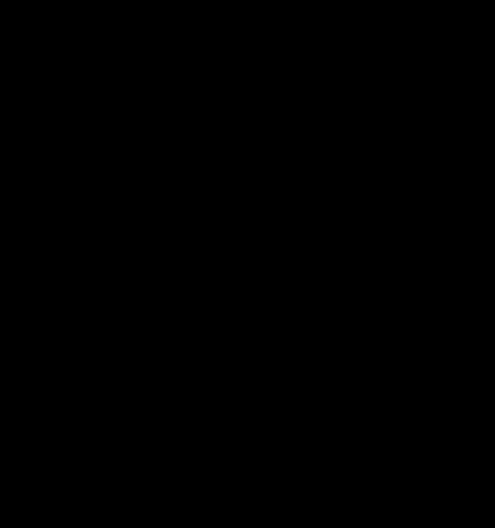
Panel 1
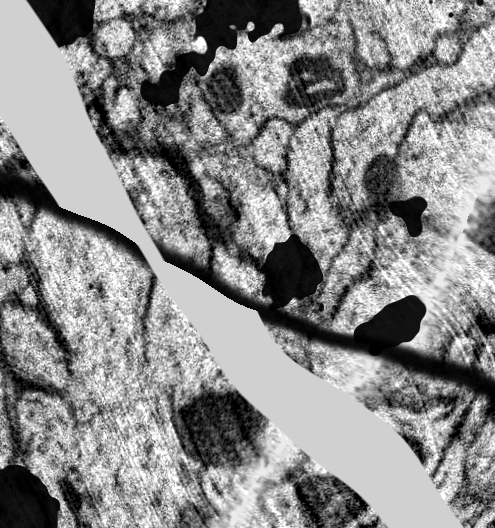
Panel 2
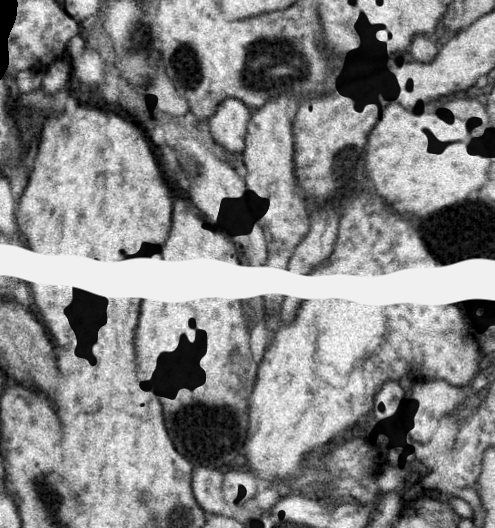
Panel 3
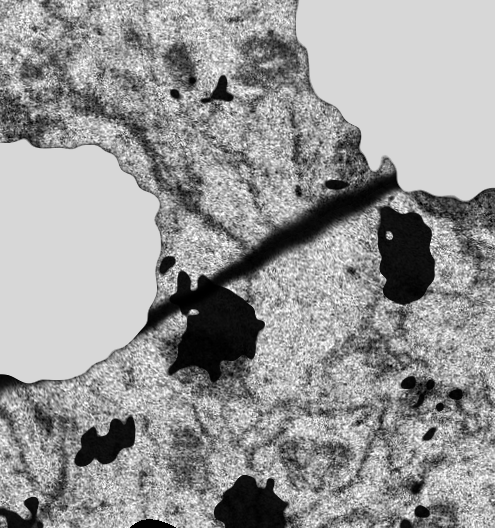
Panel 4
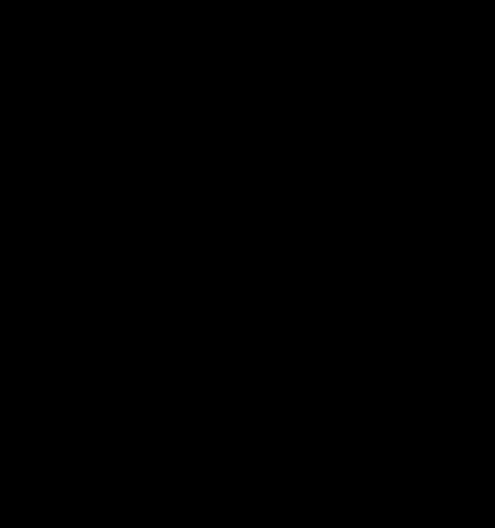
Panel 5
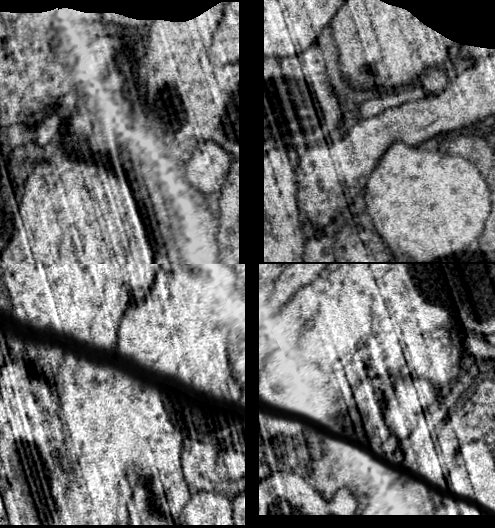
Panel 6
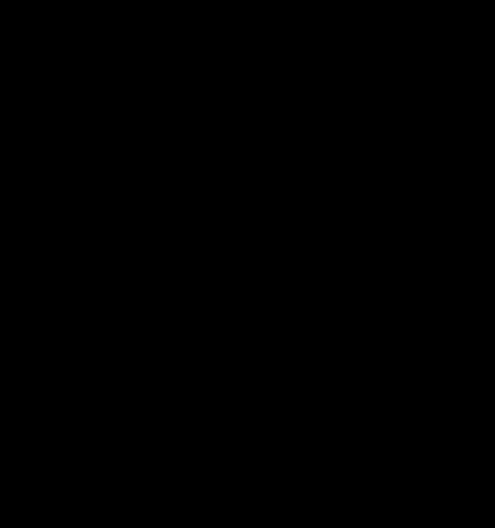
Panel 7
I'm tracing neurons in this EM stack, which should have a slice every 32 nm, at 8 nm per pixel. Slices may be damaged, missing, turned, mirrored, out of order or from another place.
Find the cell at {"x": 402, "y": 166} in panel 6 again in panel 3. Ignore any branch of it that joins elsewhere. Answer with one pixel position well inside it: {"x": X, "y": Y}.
{"x": 427, "y": 160}

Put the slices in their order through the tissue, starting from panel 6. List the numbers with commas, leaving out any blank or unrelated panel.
6, 3, 2, 4

